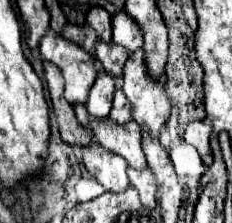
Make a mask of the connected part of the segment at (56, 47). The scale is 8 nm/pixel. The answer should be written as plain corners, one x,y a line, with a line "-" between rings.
49,30
39,44
41,58
55,64
65,78
65,100
69,104
85,104
89,88
95,82
95,60
77,44

